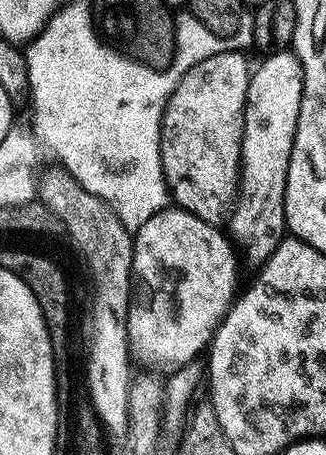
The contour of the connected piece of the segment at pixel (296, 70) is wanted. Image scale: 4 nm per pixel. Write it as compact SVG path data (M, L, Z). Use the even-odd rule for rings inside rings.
M292 49L277 50L273 54L264 55L260 59L262 62L256 63L255 69L249 75L249 87L247 88L247 100L245 101L245 119L243 120L243 140L241 141L241 188L237 197L237 204L233 208L227 219L227 230L230 235L245 246L245 252L250 260L263 264L275 252L275 248L286 237L287 227L285 225L285 193L287 192L287 168L291 164L291 148L295 144L295 132L299 124L299 104L303 104L303 68L301 61L298 60Z

